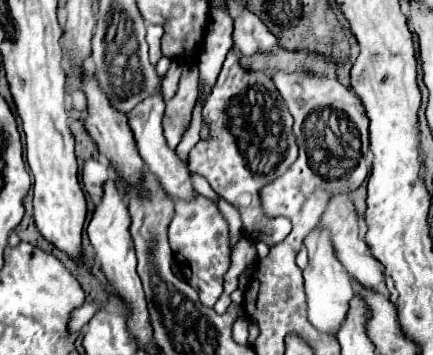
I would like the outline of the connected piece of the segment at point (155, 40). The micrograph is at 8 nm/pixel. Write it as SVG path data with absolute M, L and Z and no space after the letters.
M147 26L147 42L149 42L149 58L153 64L163 56L161 54L161 36L163 36L163 26Z

